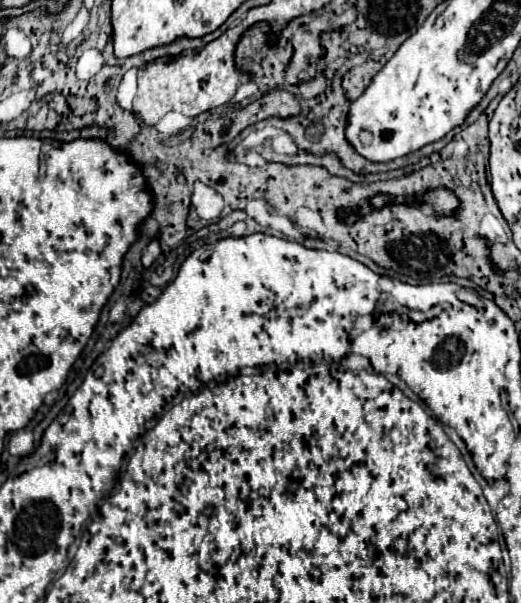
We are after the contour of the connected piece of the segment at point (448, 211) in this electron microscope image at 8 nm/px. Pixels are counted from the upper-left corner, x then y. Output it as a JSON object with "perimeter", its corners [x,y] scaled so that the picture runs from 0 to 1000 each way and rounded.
{"perimeter":[[[829,312],[810,325],[779,325],[772,338],[825,338],[841,358],[871,358],[879,348],[879,328],[856,312]]]}

